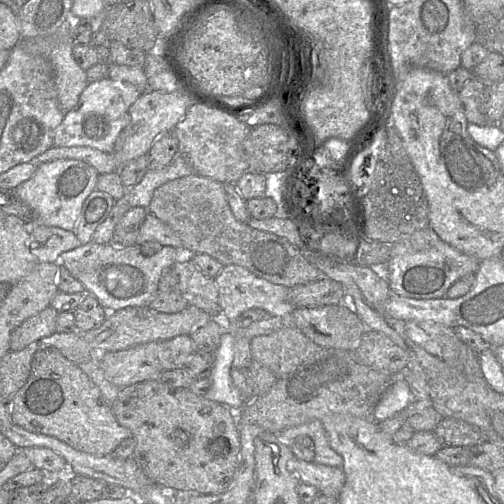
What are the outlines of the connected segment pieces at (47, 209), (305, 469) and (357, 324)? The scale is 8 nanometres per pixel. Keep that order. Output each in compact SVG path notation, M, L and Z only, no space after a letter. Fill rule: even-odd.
M58 159L38 165L33 176L15 188L15 193L32 209L35 223L74 232L85 199L96 189L98 175L97 170L84 161Z
M292 458L287 469L295 474L300 482L315 486L320 493L338 498L345 483L345 473L341 467L317 464Z
M341 305L295 308L289 322L322 348L353 350L367 331L360 317Z

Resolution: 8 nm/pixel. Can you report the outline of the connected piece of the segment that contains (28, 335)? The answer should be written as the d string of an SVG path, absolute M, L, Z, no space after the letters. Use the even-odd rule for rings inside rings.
M48 306L38 314L31 316L18 326L10 337L10 350L20 351L32 342L48 337L56 332L58 311Z

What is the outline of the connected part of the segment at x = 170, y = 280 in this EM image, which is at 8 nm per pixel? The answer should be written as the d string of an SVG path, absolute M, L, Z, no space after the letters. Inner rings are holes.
M173 267L163 270L155 298L148 305L151 309L161 313L178 313L185 309L188 303L179 290L178 276Z

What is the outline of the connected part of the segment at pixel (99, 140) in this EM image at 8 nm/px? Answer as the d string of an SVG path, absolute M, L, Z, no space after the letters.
M110 77L89 82L77 104L65 113L55 129L54 146L88 146L112 153L119 134L128 124L128 110L142 93L137 86Z

